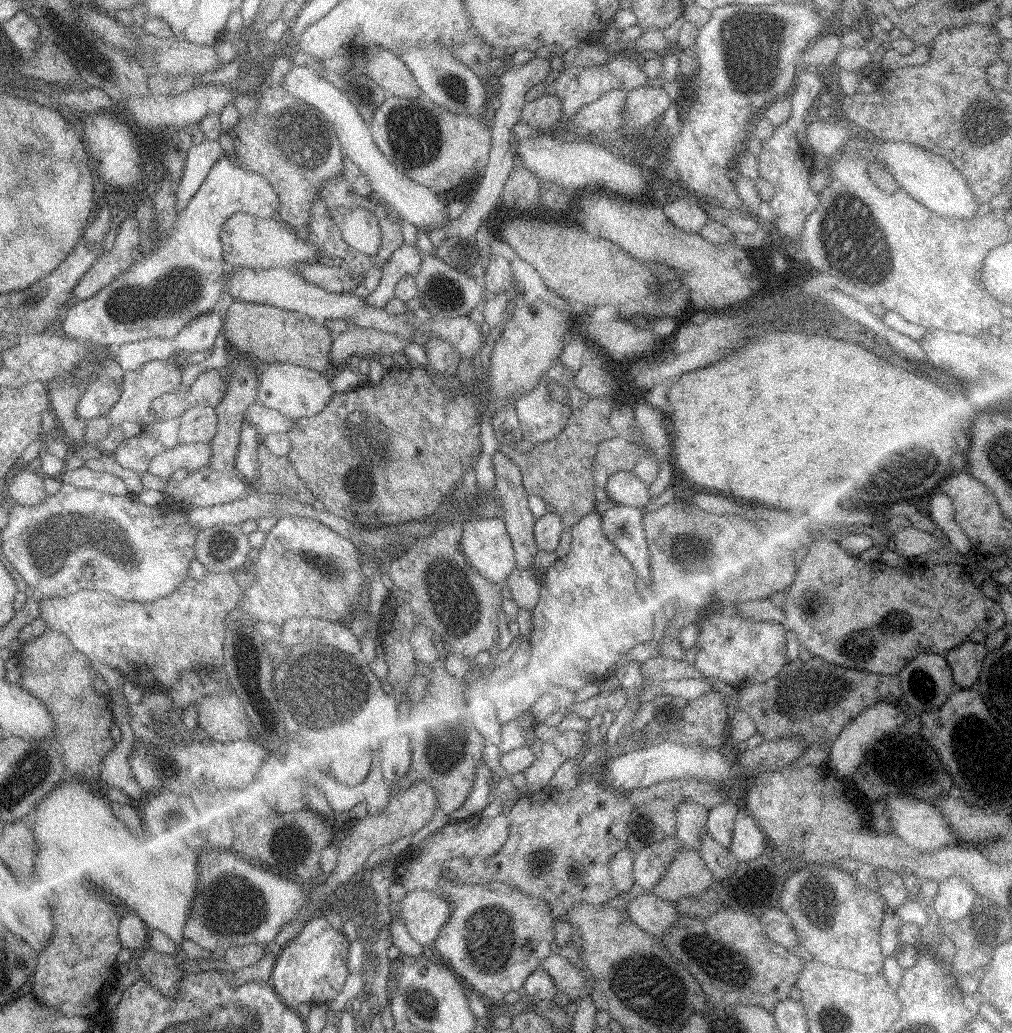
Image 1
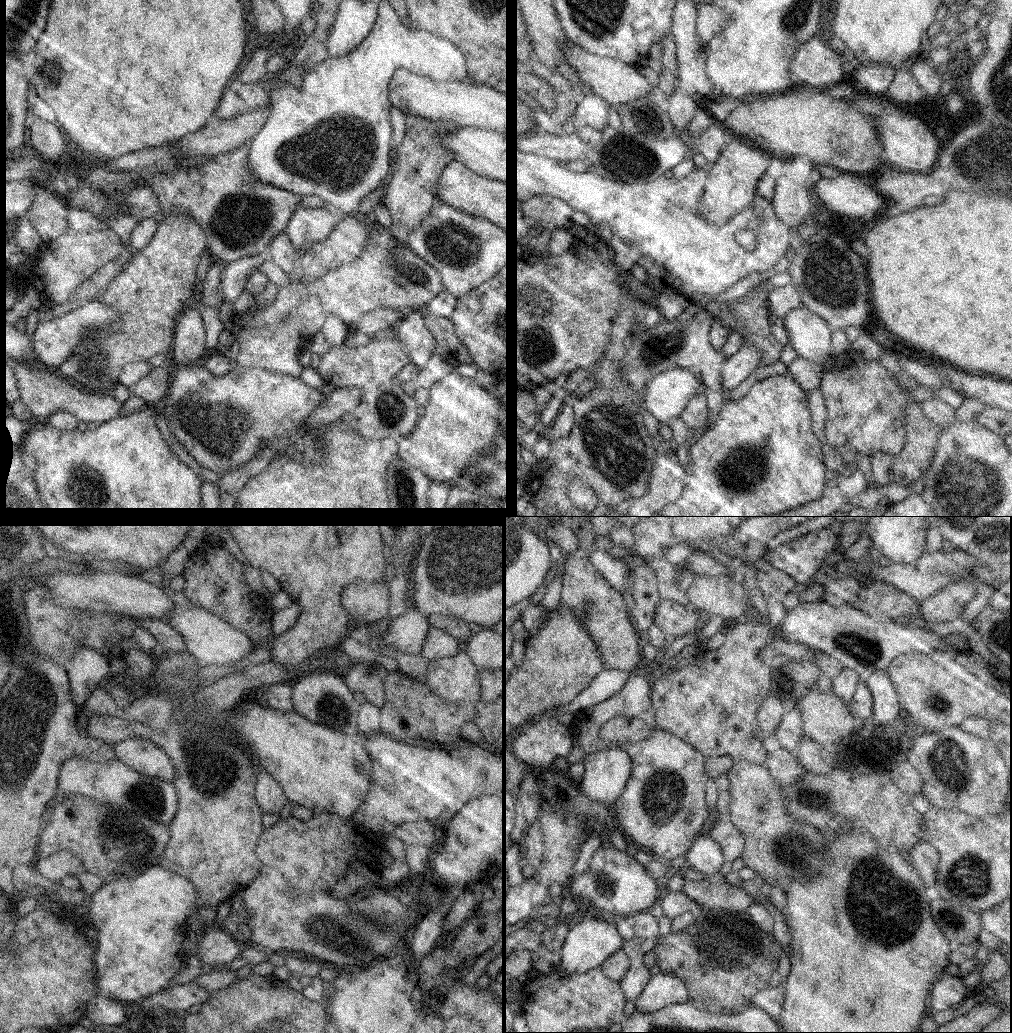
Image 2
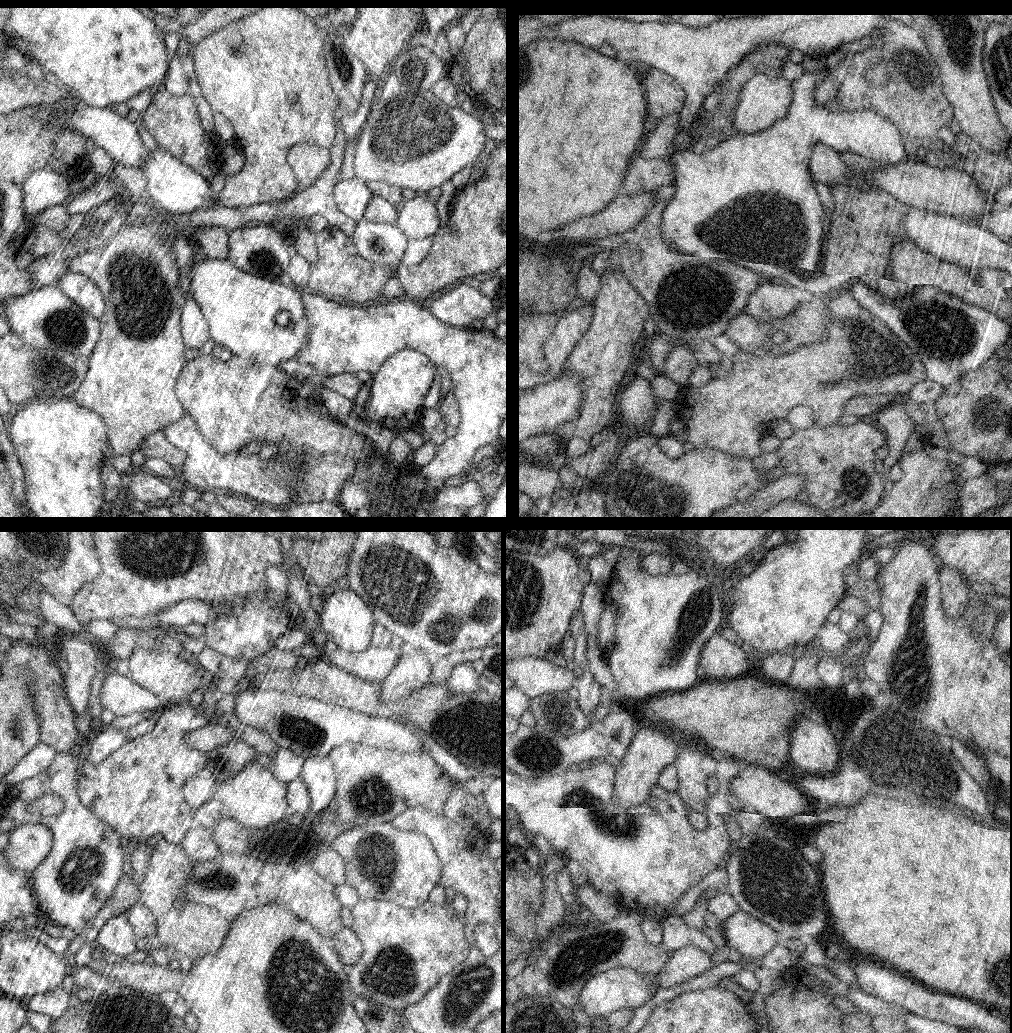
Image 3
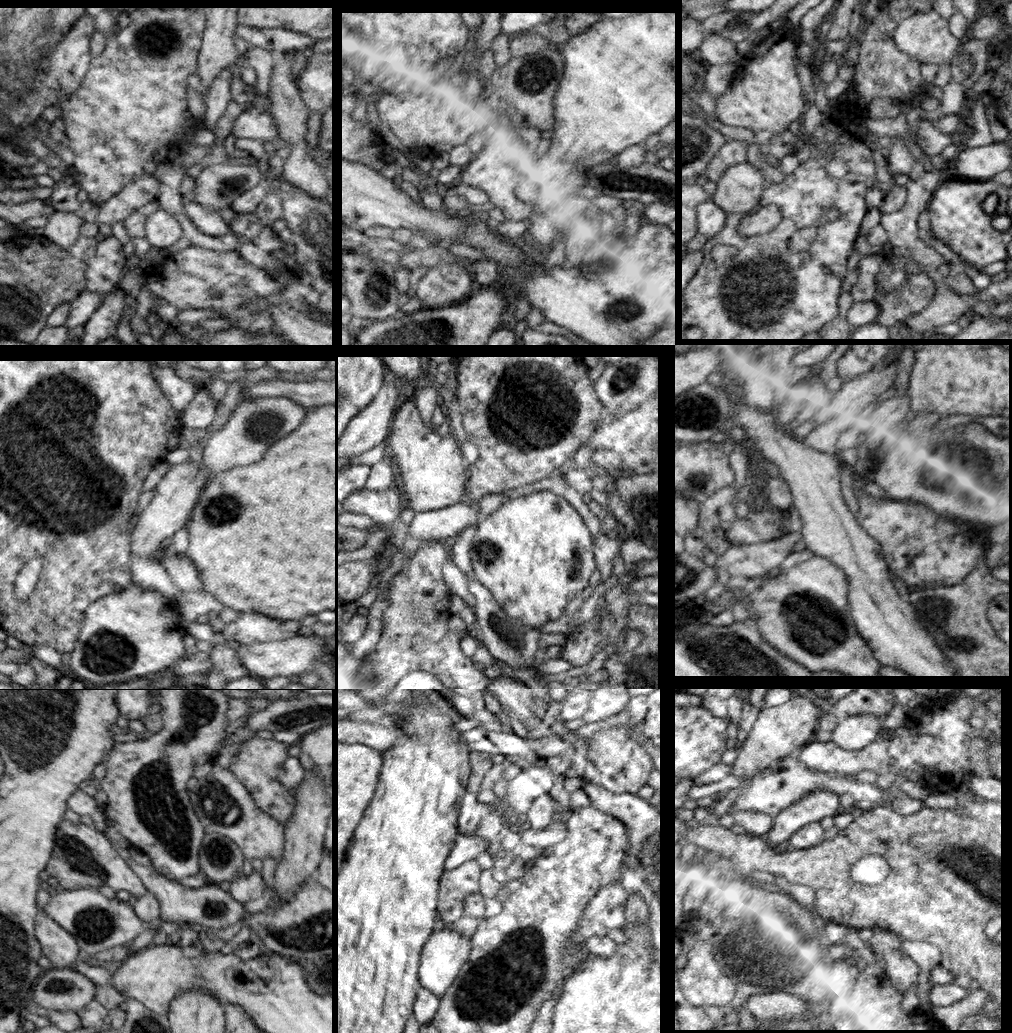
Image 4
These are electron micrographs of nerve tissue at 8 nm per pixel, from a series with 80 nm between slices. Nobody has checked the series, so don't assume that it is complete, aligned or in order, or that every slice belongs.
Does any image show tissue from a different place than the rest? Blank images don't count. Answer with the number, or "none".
4

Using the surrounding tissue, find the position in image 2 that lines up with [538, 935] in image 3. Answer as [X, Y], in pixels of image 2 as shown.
[607, 334]

